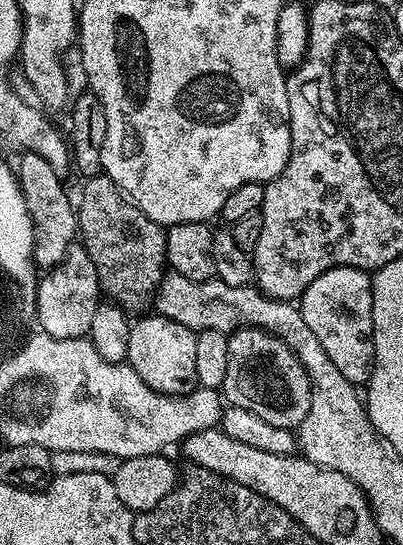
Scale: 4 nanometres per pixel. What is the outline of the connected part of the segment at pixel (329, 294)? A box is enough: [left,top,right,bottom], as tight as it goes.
[299,267,373,385]

